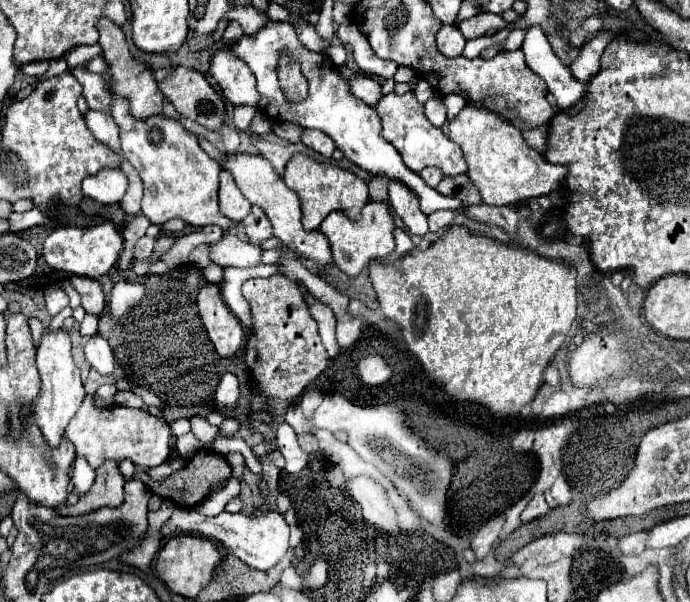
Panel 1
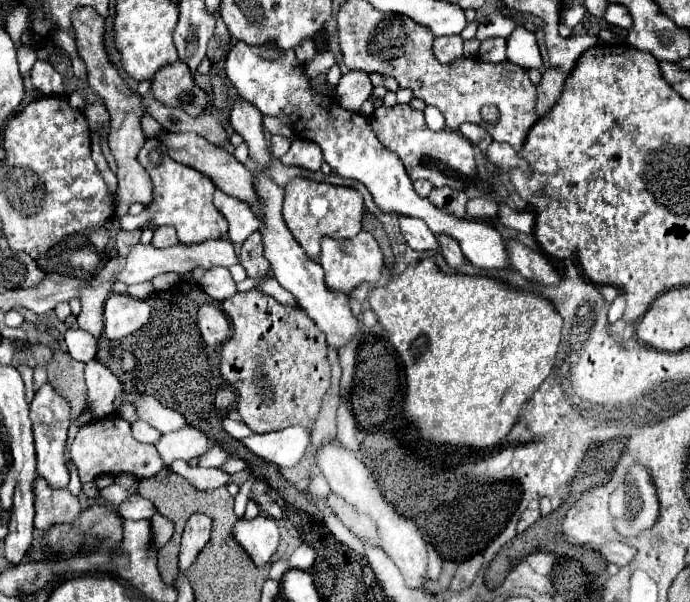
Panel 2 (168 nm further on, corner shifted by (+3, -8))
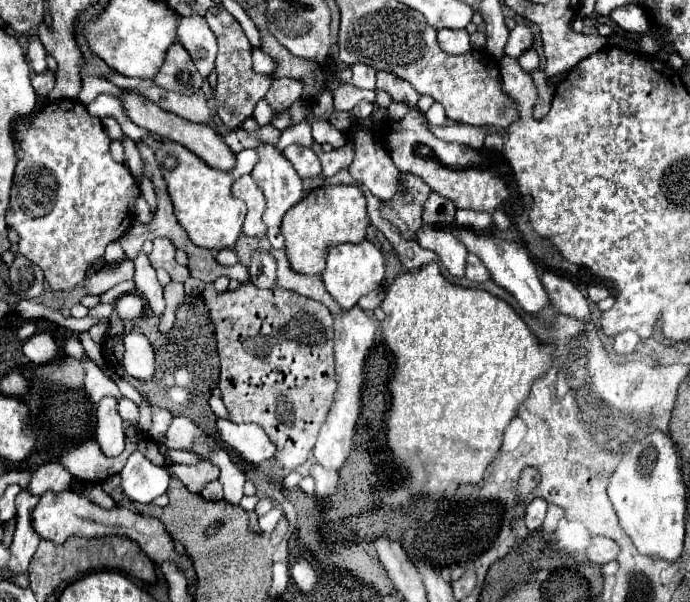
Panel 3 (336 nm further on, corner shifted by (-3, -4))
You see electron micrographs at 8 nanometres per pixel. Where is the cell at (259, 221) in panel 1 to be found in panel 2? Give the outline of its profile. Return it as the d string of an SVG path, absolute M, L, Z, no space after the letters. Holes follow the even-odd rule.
M258 232L246 238L246 242L240 248L238 260L244 266L248 278L264 278L266 276L270 266L268 266L268 260L264 258L264 246L260 242Z

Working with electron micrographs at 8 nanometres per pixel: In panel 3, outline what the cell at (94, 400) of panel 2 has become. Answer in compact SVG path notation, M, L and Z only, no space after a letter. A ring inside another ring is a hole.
M102 398L96 406L96 440L106 456L118 456L124 450L124 422L118 414L116 398Z

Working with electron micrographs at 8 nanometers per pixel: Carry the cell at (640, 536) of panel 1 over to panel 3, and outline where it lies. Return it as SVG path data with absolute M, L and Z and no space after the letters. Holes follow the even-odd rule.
M596 536L596 538L592 538L586 556L588 556L588 560L590 560L592 564L602 566L602 564L606 564L606 562L610 562L610 560L616 560L618 552L620 552L620 548L618 548L618 544L616 544L614 540Z

